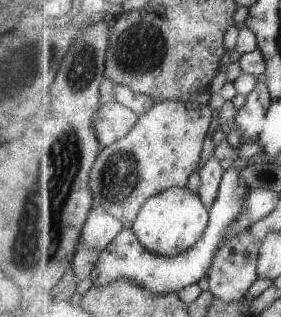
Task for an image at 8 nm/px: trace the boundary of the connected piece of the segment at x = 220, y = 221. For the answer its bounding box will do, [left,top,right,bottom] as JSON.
[90,166,251,294]

